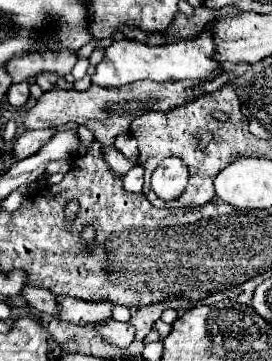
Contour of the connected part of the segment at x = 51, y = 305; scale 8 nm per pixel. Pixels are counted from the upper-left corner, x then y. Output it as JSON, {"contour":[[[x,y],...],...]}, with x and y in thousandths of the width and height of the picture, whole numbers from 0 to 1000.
{"contour":[[[88,795],[81,812],[88,834],[103,839],[103,850],[118,861],[140,861],[140,867],[176,867],[176,873],[199,873],[206,867],[206,839],[199,839],[199,817],[176,812],[169,801],[140,801],[140,795]]]}

